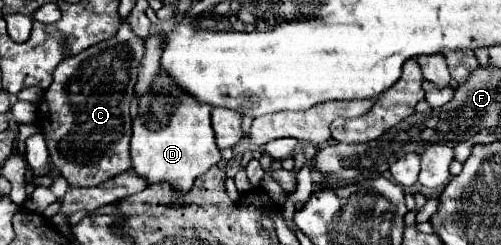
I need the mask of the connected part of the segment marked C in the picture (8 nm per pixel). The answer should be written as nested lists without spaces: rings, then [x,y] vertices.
[[[121,21],[121,27],[117,31],[115,37],[107,39],[107,41],[101,41],[93,47],[87,47],[85,51],[81,51],[79,55],[73,55],[73,57],[65,57],[55,73],[53,73],[53,83],[49,85],[49,89],[45,91],[43,95],[43,103],[39,105],[39,123],[41,123],[41,131],[45,135],[45,141],[47,141],[47,149],[49,149],[49,161],[51,161],[51,167],[57,175],[63,175],[65,181],[71,185],[71,187],[97,187],[105,181],[109,181],[111,177],[131,169],[131,159],[129,159],[129,139],[131,139],[131,117],[129,117],[129,105],[131,105],[131,99],[133,99],[133,87],[137,83],[137,65],[141,61],[141,57],[145,55],[145,39],[135,35],[135,31],[131,29],[129,21]]]

